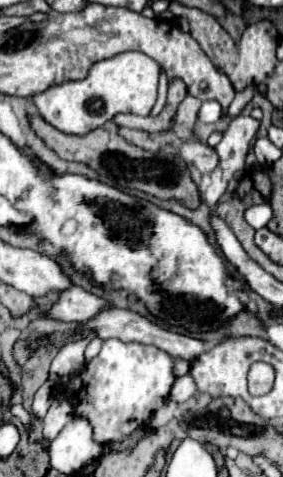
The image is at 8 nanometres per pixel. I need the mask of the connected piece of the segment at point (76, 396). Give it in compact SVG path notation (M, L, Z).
M109 338L103 342L99 354L85 364L81 374L71 378L73 390L69 392L69 402L77 416L83 414L95 424L95 440L103 444L121 442L151 420L155 410L167 400L173 382L175 364L163 350Z

